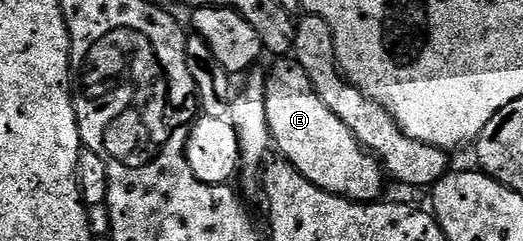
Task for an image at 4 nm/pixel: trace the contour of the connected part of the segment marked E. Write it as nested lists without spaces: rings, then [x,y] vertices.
[[[278,59],[273,63],[275,65],[266,73],[266,110],[273,144],[282,152],[279,154],[316,187],[334,193],[337,197],[363,203],[379,200],[383,196],[384,170],[377,157],[358,142],[356,135],[352,135],[352,131],[348,131],[348,127],[344,127],[344,123],[336,119],[328,107],[324,107],[320,95],[314,93],[308,75],[304,75],[304,67],[300,67],[293,59]]]

